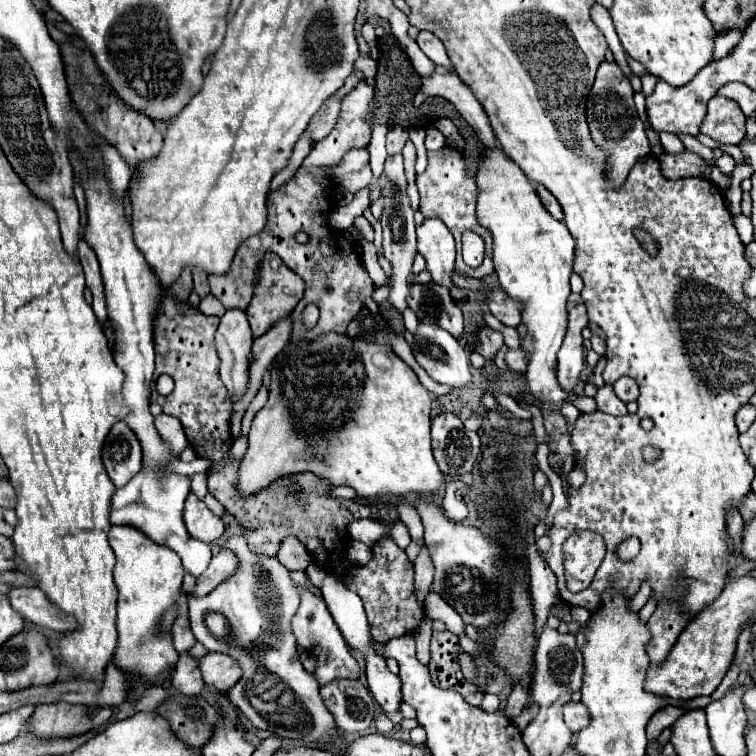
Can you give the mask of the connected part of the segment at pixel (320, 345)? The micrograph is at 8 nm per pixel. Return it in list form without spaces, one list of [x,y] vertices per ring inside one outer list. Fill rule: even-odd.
[[[326,332],[326,336],[318,336],[318,340],[312,340],[312,342],[300,340],[296,344],[288,344],[288,348],[290,350],[284,348],[274,358],[274,364],[270,370],[268,402],[252,420],[250,446],[242,458],[242,466],[240,466],[240,492],[242,494],[254,494],[260,488],[266,488],[276,478],[280,478],[284,474],[298,474],[298,472],[312,472],[320,478],[330,480],[336,486],[350,486],[358,492],[358,498],[372,498],[372,496],[384,496],[384,494],[404,496],[408,492],[432,494],[432,492],[440,492],[444,488],[442,474],[436,466],[436,460],[434,460],[432,448],[430,448],[430,394],[420,384],[416,372],[408,364],[404,364],[388,346],[366,344],[366,340],[350,340],[350,336],[346,336],[346,334]]]

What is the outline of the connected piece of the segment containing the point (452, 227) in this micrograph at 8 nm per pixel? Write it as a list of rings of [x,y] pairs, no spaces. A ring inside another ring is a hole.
[[[446,146],[438,152],[428,152],[428,166],[426,166],[426,172],[420,174],[416,178],[416,186],[420,190],[420,212],[424,214],[424,218],[430,218],[430,216],[436,216],[436,218],[442,218],[442,222],[448,226],[448,230],[452,232],[454,236],[457,256],[455,263],[455,270],[466,274],[466,276],[472,276],[472,278],[484,278],[488,274],[494,272],[494,266],[492,266],[492,236],[486,228],[482,228],[476,220],[476,198],[478,198],[478,188],[476,188],[476,180],[468,176],[466,172],[466,162],[464,162],[464,156],[460,156],[458,150]],[[466,230],[472,230],[472,232],[478,232],[480,238],[484,240],[486,244],[486,256],[484,256],[484,262],[478,266],[478,268],[470,268],[464,264],[462,258],[462,234]]]

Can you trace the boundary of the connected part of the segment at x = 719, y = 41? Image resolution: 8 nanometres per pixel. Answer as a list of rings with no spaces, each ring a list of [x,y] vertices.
[[[732,28],[728,30],[728,34],[720,34],[716,38],[716,48],[714,48],[714,60],[724,58],[732,46],[738,44],[738,40],[744,36],[744,28]]]

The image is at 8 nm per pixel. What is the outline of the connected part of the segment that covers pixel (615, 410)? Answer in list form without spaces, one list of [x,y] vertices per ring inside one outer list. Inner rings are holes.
[[[606,384],[604,388],[600,388],[594,400],[596,400],[596,404],[602,412],[608,412],[608,414],[614,414],[614,416],[624,416],[626,414],[626,404],[614,394],[612,384]]]

